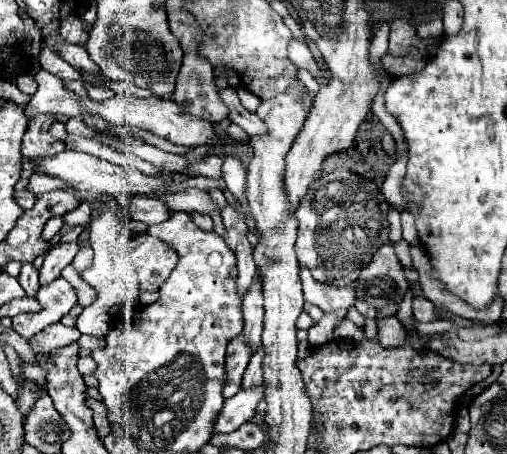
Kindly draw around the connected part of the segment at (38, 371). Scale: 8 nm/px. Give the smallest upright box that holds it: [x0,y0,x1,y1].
[24,356,46,384]

